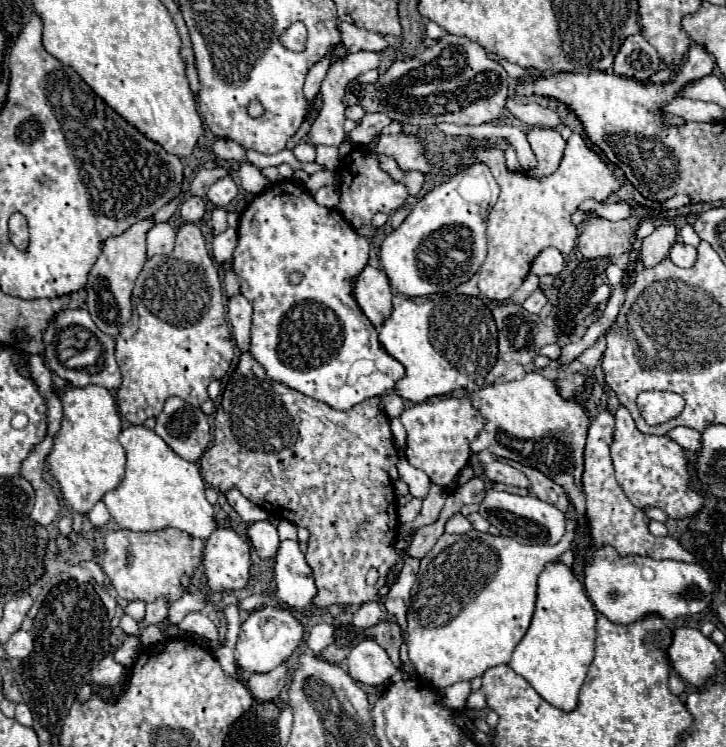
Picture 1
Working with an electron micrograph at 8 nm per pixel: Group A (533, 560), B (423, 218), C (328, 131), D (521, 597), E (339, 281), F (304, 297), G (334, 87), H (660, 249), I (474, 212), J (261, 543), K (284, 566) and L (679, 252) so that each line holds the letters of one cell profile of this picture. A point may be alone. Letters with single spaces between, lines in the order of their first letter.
A D
B I
C G
E F
H
J
K
L

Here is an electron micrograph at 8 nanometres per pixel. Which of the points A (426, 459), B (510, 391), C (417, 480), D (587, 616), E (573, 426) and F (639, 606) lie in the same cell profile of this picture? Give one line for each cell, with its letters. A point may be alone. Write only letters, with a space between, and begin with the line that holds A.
A
B E
C
D
F

